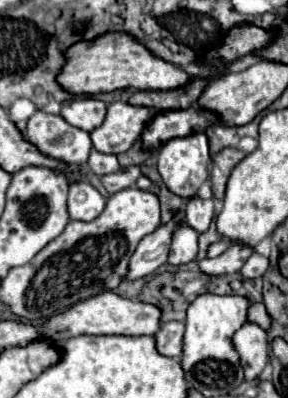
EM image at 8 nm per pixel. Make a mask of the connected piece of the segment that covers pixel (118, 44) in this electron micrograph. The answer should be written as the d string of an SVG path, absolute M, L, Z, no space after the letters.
M107 33L93 43L77 43L67 51L67 63L57 77L59 85L69 93L101 93L115 89L151 89L151 91L171 91L185 87L191 77L177 65L167 63L153 53L149 53L135 37L127 33Z

